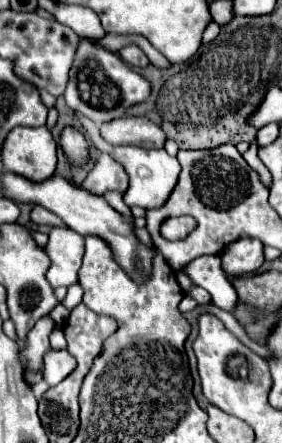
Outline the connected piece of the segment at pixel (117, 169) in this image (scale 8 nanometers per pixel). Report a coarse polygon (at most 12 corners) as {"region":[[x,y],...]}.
{"region":[[101,153],[81,187],[95,195],[125,193],[123,165]]}

